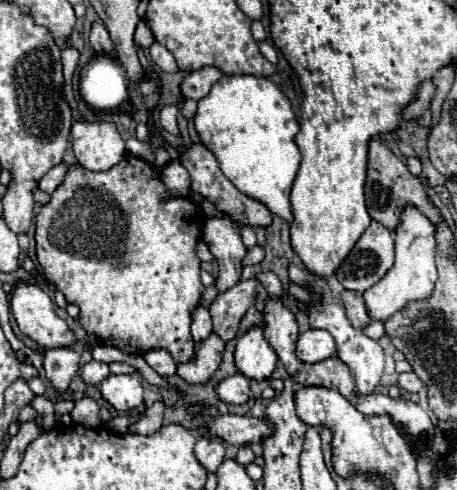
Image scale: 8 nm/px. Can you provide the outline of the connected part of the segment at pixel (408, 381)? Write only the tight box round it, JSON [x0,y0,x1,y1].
[398,373,422,393]

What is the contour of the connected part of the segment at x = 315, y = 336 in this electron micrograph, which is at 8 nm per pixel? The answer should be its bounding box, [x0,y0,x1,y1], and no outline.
[296,329,336,363]

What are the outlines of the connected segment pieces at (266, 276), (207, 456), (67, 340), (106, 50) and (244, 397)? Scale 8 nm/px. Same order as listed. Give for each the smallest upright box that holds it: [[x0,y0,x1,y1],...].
[[256,273,282,297],[194,437,224,473],[10,279,74,349],[90,21,114,55],[216,373,250,405]]

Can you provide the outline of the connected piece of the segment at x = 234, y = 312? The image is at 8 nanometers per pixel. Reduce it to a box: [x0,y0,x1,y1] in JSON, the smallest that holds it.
[210,279,256,341]

